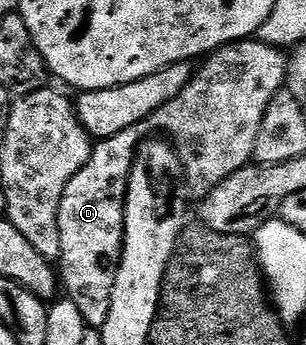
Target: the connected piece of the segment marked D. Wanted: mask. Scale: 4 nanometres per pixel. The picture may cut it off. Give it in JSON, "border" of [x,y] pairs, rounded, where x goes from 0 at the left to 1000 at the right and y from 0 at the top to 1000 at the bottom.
{"border":[[[850,110],[775,116],[765,128],[735,128],[706,151],[667,165],[660,197],[634,206],[624,238],[546,296],[500,336],[467,354],[402,377],[346,406],[307,414],[304,443],[291,452],[284,481],[219,528],[219,551],[206,551],[206,574],[193,586],[193,823],[209,855],[271,910],[281,942],[327,951],[350,933],[350,899],[363,899],[363,841],[376,829],[376,794],[395,757],[395,728],[408,710],[408,554],[422,536],[422,507],[435,461],[448,443],[448,420],[464,406],[497,397],[516,371],[523,391],[549,403],[575,435],[592,478],[605,487],[605,530],[634,571],[654,574],[690,562],[729,516],[768,504],[768,493],[797,487],[827,464],[833,400],[846,400],[846,377],[876,310],[938,243],[944,217],[944,162],[922,142],[863,128]]]}

